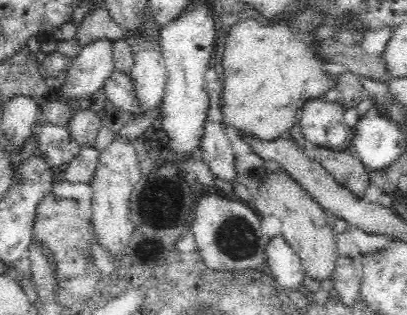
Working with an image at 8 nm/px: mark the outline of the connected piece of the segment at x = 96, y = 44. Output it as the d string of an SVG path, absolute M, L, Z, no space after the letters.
M101 38L83 47L69 62L61 96L66 100L90 98L114 71L113 40Z

